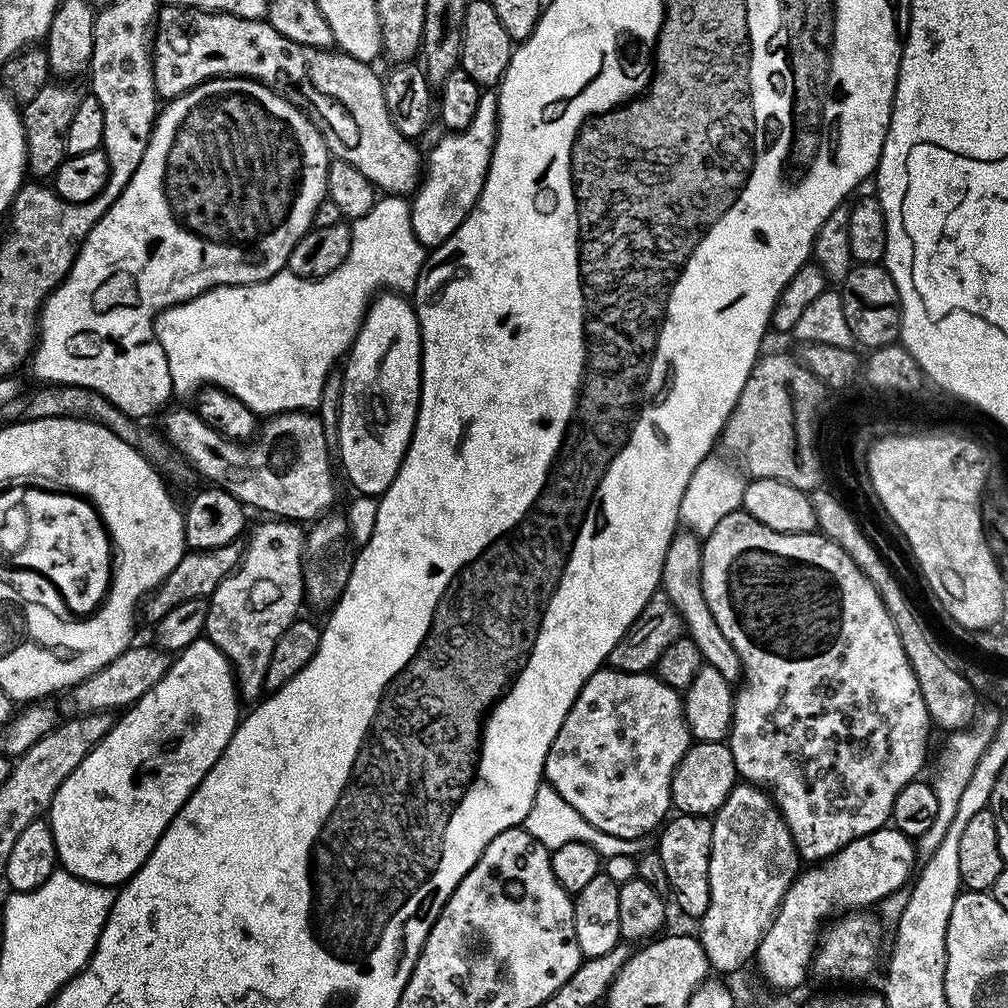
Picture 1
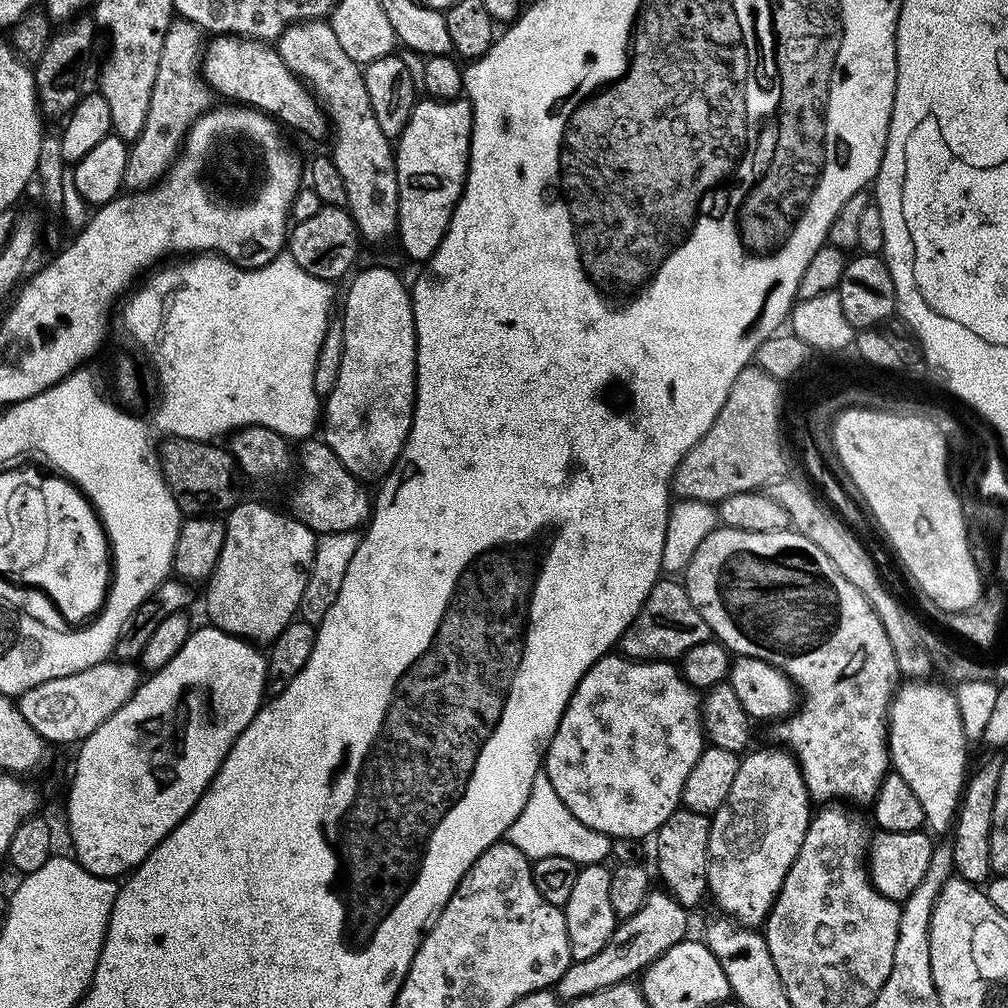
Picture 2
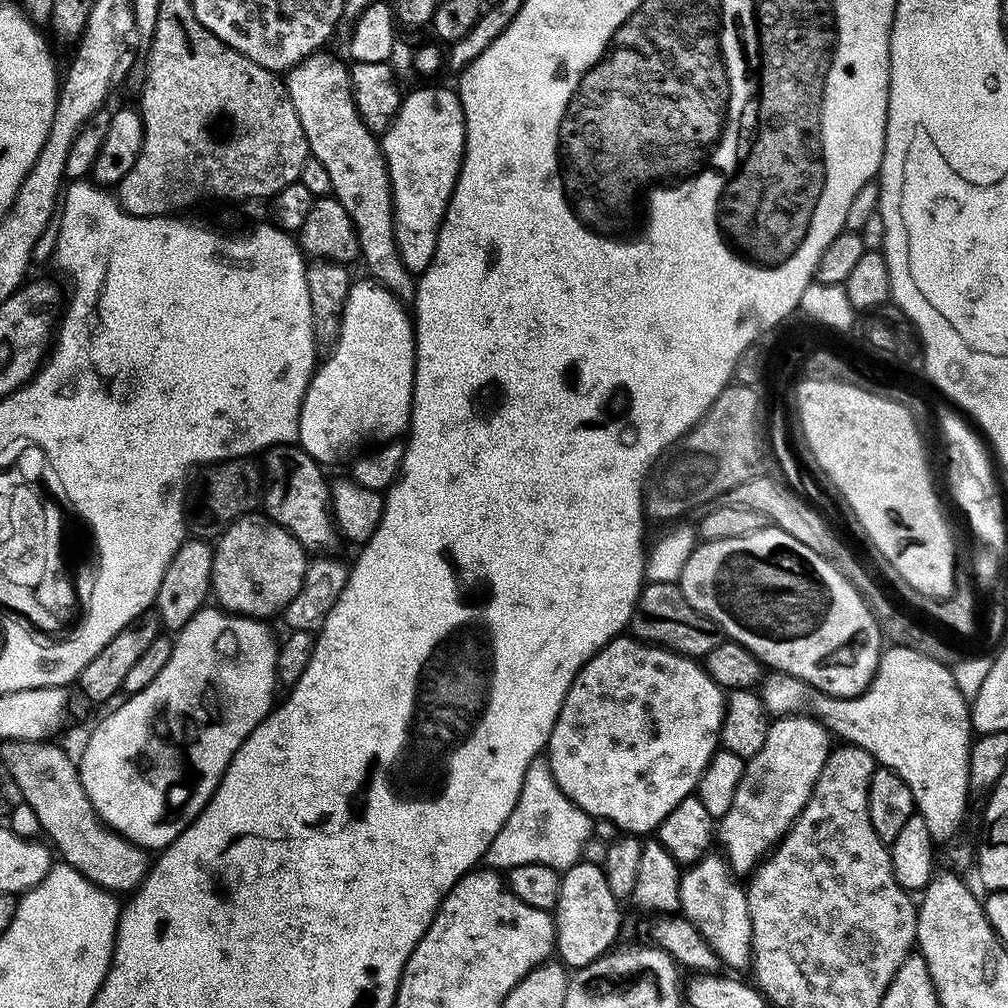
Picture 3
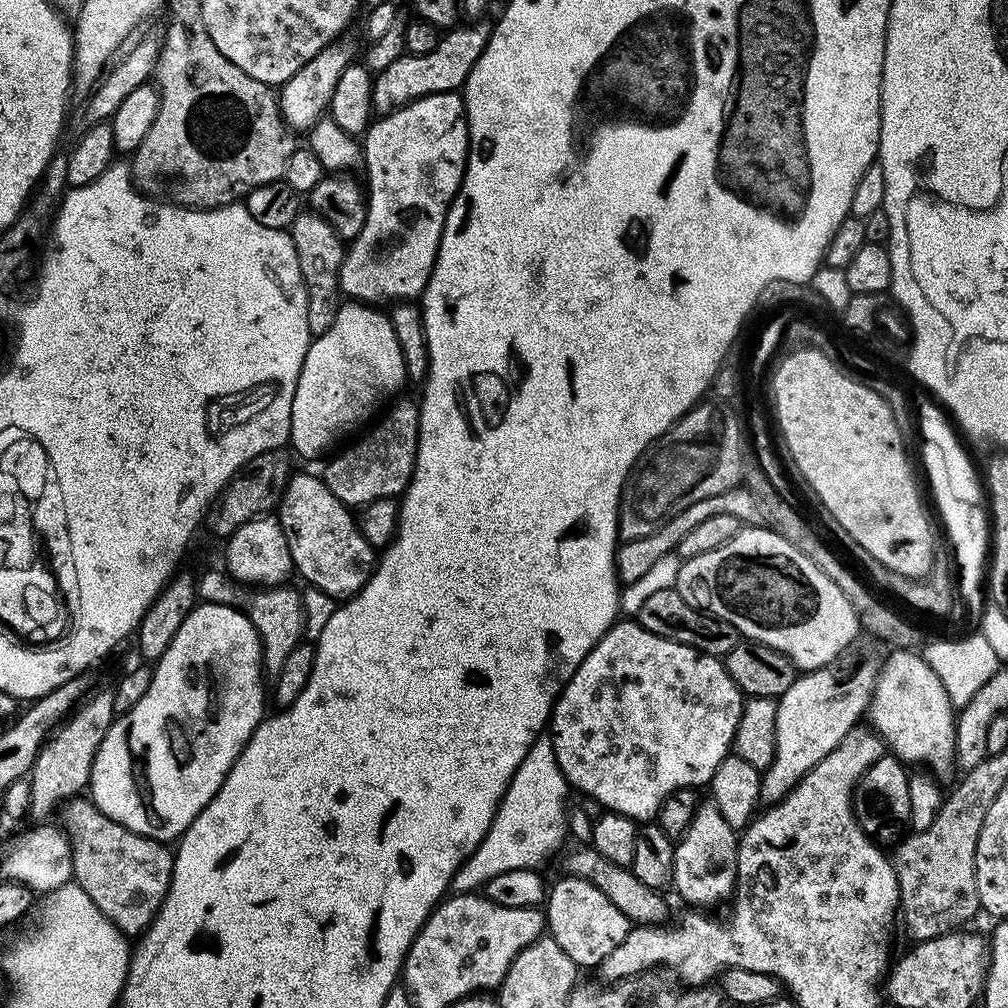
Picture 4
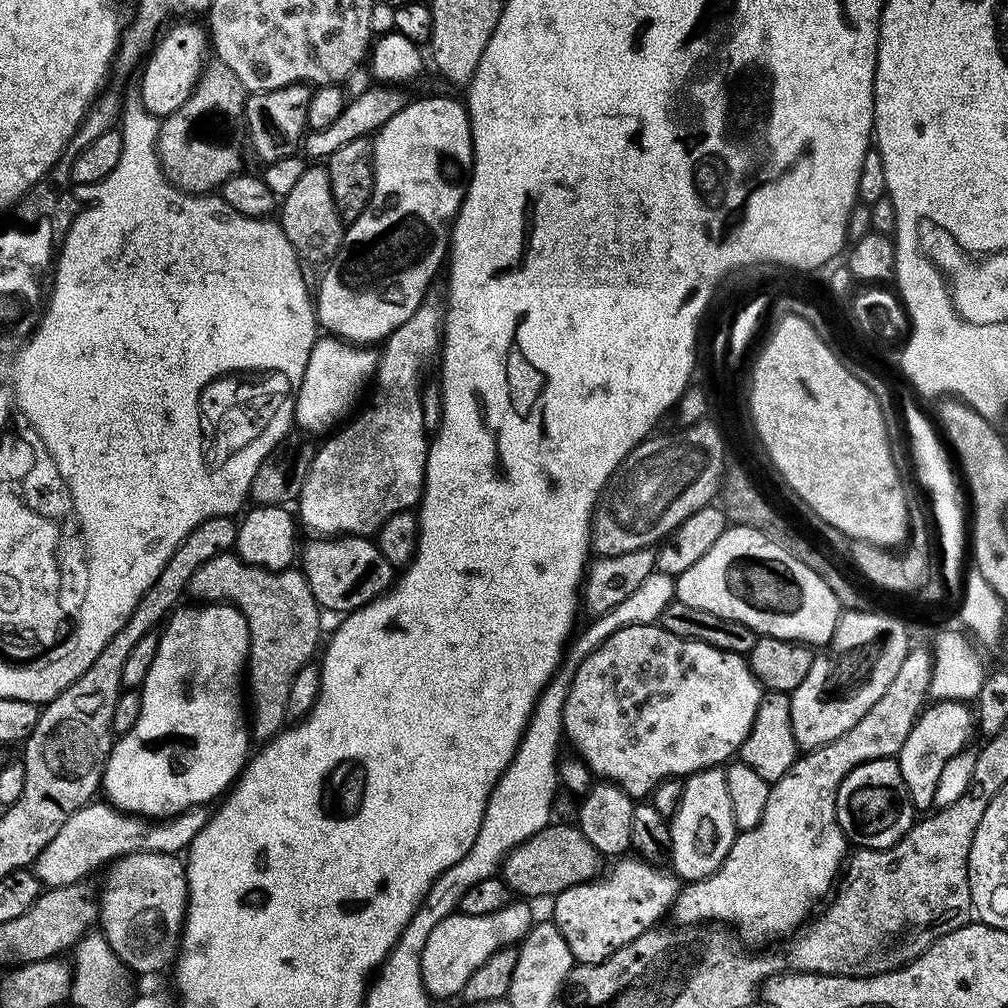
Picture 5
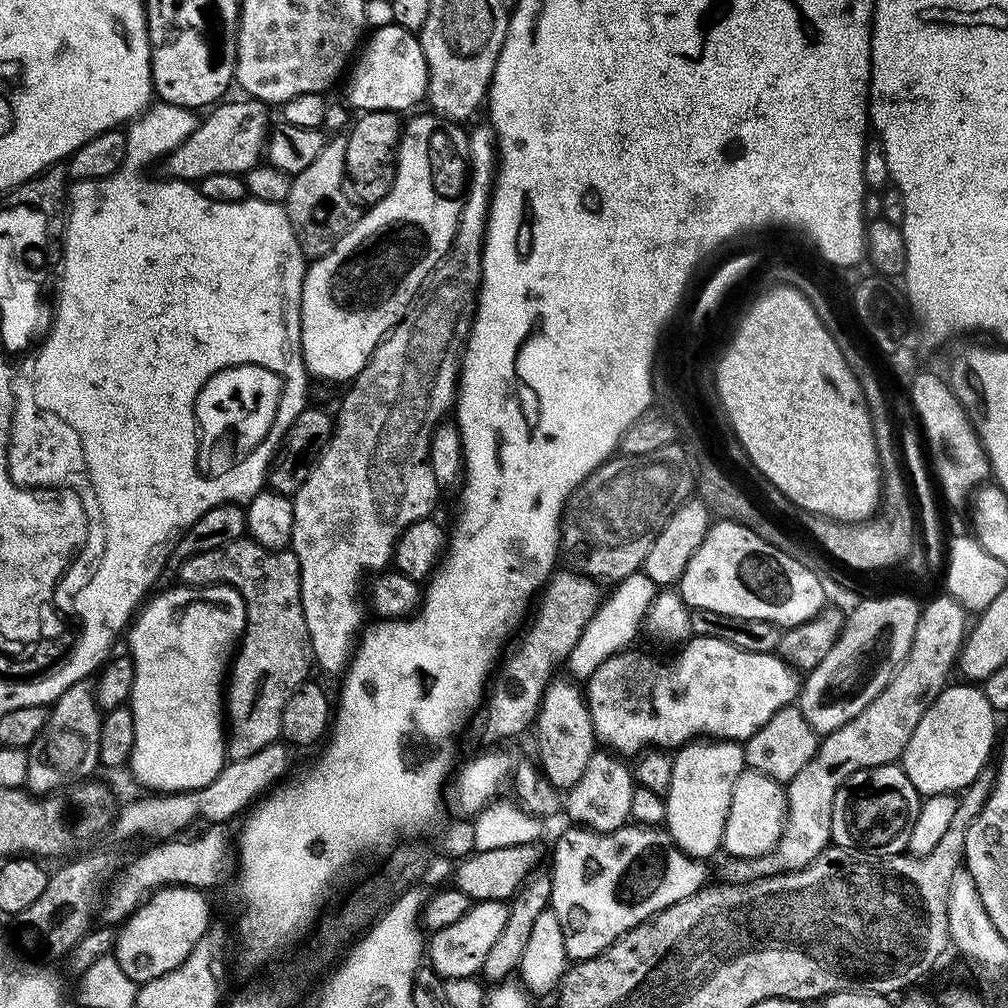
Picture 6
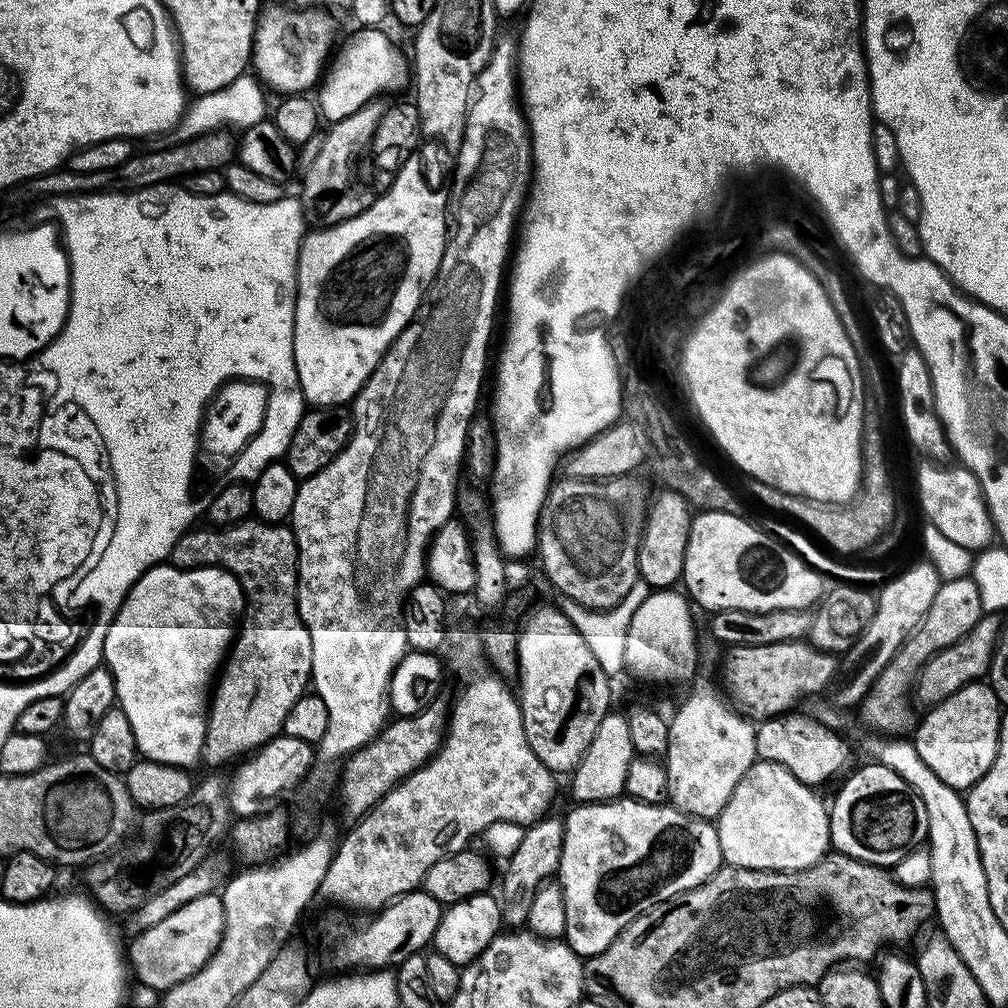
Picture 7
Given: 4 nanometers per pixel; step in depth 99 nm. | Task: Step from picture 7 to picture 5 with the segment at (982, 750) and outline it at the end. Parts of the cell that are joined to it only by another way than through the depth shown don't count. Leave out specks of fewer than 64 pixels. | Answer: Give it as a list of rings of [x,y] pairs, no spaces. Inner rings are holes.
[[[936,700],[929,703],[916,719],[906,742],[902,742],[898,759],[906,790],[917,810],[933,807],[935,788],[938,786],[943,766],[950,758],[969,747],[968,739],[972,732],[974,736],[974,712],[963,700]]]

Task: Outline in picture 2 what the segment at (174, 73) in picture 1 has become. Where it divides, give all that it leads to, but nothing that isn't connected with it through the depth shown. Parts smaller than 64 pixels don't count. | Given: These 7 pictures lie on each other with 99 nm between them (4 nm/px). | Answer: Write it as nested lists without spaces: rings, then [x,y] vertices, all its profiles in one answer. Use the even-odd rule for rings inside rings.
[[[231,34],[213,35],[203,53],[202,76],[213,93],[221,92],[232,99],[229,101],[259,108],[275,117],[281,125],[289,124],[300,132],[316,132],[320,128],[322,112],[315,95],[288,69],[286,62],[282,62],[271,43]]]

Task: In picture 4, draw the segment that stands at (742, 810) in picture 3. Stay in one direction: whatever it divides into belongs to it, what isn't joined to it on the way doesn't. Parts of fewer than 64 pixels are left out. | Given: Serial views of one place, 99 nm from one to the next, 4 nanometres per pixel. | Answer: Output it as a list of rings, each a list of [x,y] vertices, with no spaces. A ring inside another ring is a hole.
[[[872,638],[865,641],[865,644],[857,643],[843,652],[838,666],[816,668],[813,672],[797,675],[790,688],[776,700],[776,753],[774,762],[763,769],[760,777],[760,799],[765,805],[779,802],[811,768],[818,766],[818,762],[838,746],[838,742],[842,742],[842,738],[846,738],[851,728],[861,723],[886,659],[883,643]]]

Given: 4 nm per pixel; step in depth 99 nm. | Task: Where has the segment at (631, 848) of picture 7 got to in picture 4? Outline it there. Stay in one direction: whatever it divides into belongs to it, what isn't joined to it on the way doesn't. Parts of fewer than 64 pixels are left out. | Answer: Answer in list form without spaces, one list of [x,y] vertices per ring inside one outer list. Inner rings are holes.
[[[565,875],[563,879],[546,892],[547,931],[577,966],[595,969],[614,946],[624,941],[630,921],[610,898],[606,898],[606,894],[602,894],[602,890],[598,890],[598,886],[576,876]]]

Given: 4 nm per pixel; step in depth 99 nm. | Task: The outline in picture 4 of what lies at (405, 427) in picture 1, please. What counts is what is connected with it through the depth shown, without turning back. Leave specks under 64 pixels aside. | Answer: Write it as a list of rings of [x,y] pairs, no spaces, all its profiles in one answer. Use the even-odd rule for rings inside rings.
[[[341,303],[330,330],[309,343],[298,386],[294,390],[294,406],[290,410],[288,438],[291,451],[297,457],[300,455],[304,460],[316,460],[323,452],[331,453],[343,436],[356,431],[359,433],[397,395],[395,392],[406,384],[408,371],[402,358],[402,346],[398,346],[398,334],[394,334],[391,319],[380,311],[379,307],[370,304]]]

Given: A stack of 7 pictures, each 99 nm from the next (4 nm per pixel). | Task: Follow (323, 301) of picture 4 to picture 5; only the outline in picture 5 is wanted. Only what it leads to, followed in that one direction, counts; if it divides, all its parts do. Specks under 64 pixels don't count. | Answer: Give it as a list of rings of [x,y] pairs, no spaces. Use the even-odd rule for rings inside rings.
[[[305,167],[301,180],[292,187],[290,194],[282,197],[278,208],[278,223],[294,246],[297,257],[305,265],[324,266],[336,255],[336,251],[340,249],[340,241],[344,239],[345,225],[330,194],[330,174],[327,167]]]

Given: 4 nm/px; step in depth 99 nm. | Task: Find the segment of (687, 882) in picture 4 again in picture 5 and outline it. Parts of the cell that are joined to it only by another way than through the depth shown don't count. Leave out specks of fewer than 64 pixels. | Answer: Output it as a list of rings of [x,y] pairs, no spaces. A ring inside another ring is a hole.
[[[723,767],[707,768],[683,781],[681,800],[670,817],[672,847],[671,871],[681,881],[701,880],[718,870],[734,846],[738,829],[734,822],[734,806],[730,806],[730,790],[726,790],[726,771]]]

